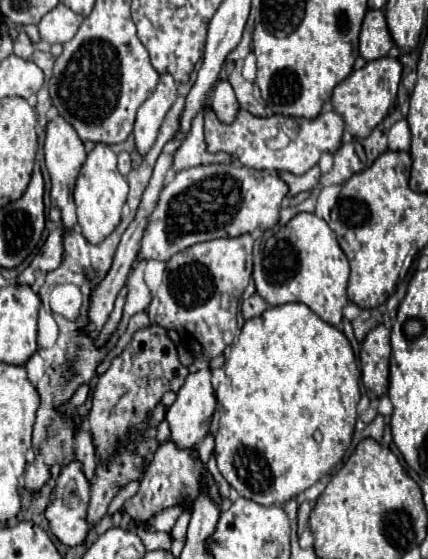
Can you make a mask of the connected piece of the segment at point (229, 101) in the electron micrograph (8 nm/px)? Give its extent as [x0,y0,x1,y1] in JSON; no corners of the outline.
[210,82,238,124]

